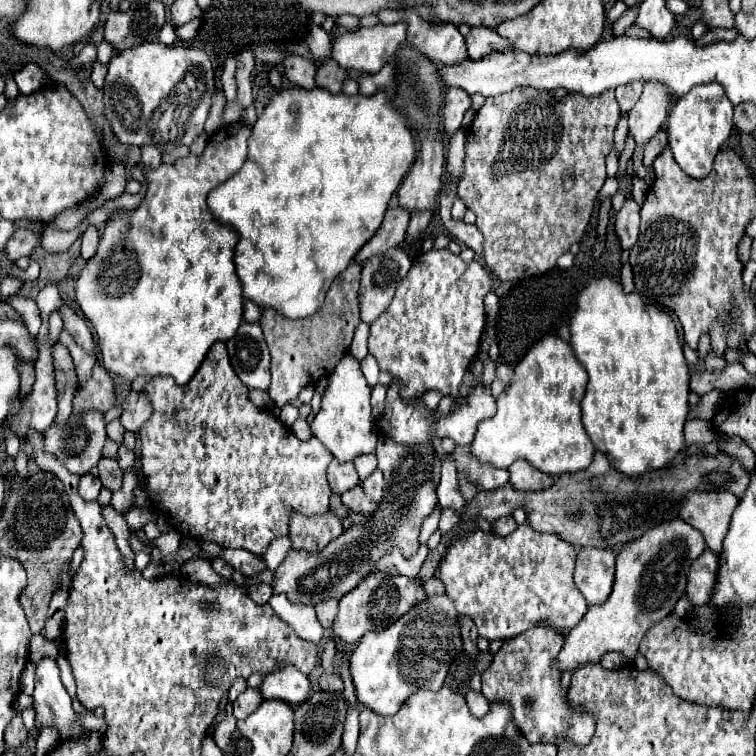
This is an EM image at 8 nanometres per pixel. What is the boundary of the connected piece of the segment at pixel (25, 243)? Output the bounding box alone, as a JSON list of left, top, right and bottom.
[4,229,40,261]

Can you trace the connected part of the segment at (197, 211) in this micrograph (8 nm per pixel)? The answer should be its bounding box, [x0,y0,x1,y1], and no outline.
[76,123,252,385]

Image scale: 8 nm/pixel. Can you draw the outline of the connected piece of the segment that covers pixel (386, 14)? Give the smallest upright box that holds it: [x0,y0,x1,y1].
[376,9,468,63]

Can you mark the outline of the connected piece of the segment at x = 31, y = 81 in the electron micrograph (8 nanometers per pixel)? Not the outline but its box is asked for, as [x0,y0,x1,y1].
[14,63,44,91]

